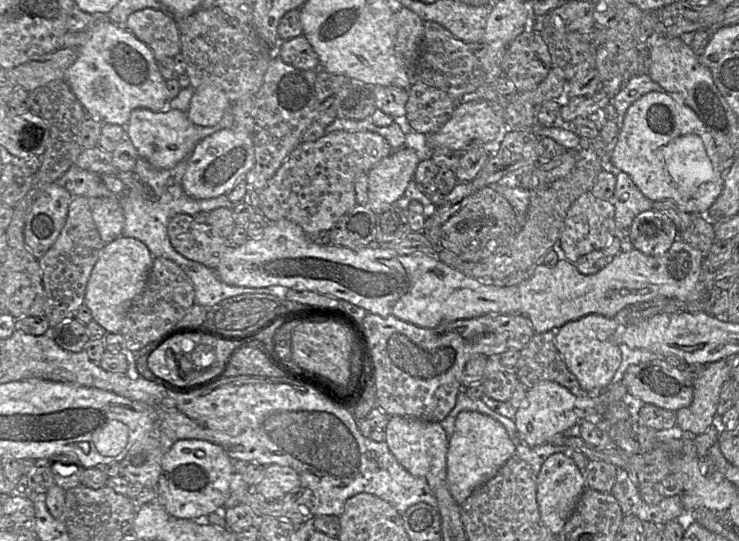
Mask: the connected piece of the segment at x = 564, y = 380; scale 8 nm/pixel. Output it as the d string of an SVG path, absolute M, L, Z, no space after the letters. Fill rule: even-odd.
M555 331L535 333L530 342L520 350L515 366L518 382L527 389L540 381L549 380L567 388L577 397L589 395L570 372L555 345Z

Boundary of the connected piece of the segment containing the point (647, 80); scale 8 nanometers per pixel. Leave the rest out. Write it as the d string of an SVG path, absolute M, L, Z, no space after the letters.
M648 74L634 75L621 91L611 100L610 104L616 109L616 124L621 129L628 108L643 95L652 91L663 91Z

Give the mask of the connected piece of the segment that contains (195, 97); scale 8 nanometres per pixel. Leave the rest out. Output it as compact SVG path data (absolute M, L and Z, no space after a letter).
M201 85L194 90L186 114L194 125L210 127L220 121L231 104L220 88Z

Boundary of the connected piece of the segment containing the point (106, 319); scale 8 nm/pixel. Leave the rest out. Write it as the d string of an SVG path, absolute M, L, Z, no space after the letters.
M120 236L106 244L101 250L87 282L85 304L91 310L93 320L102 326L107 333L118 334L124 324L124 318L132 302L143 292L148 274L153 264L153 255L147 246L136 238Z

